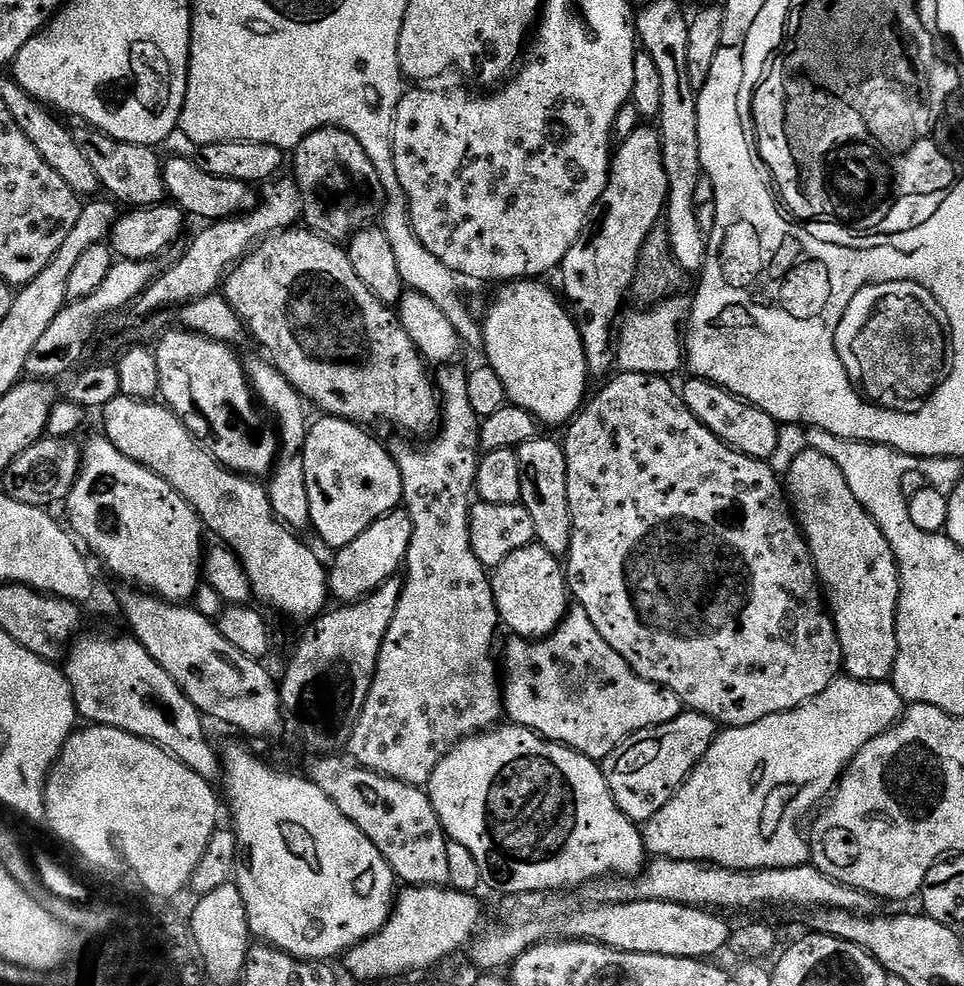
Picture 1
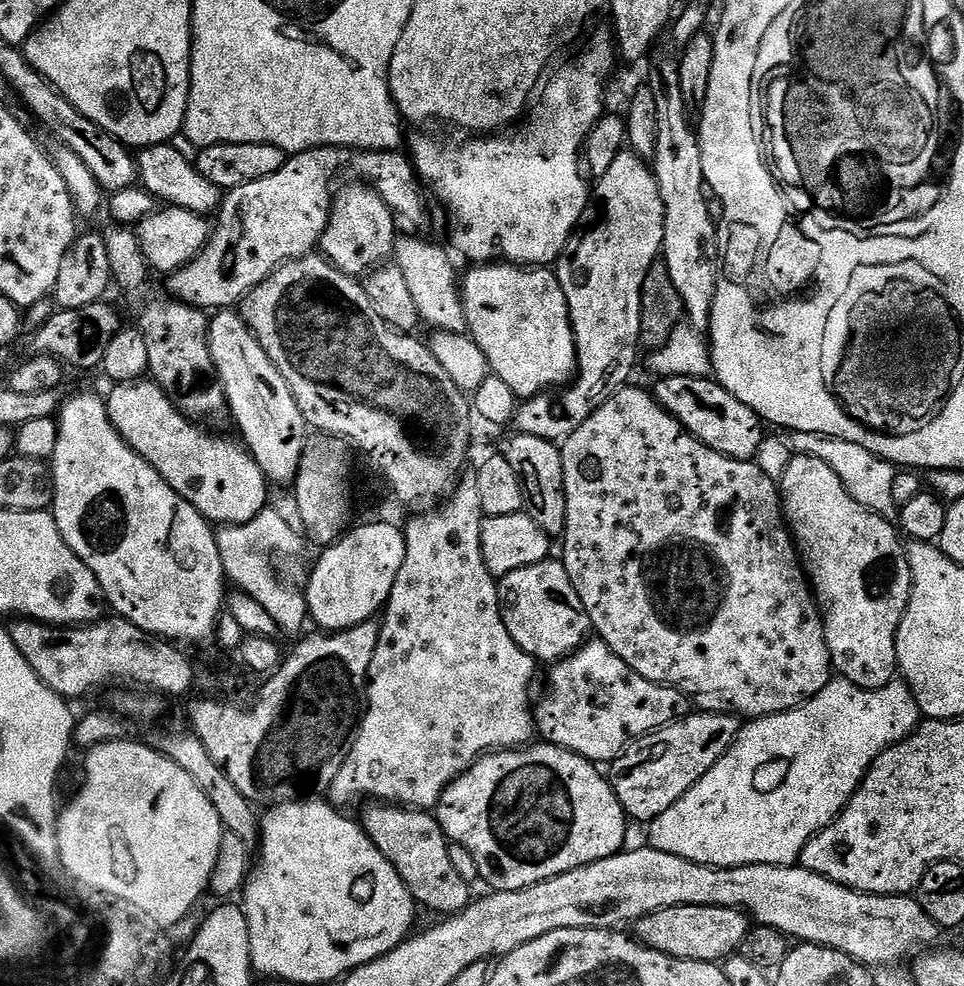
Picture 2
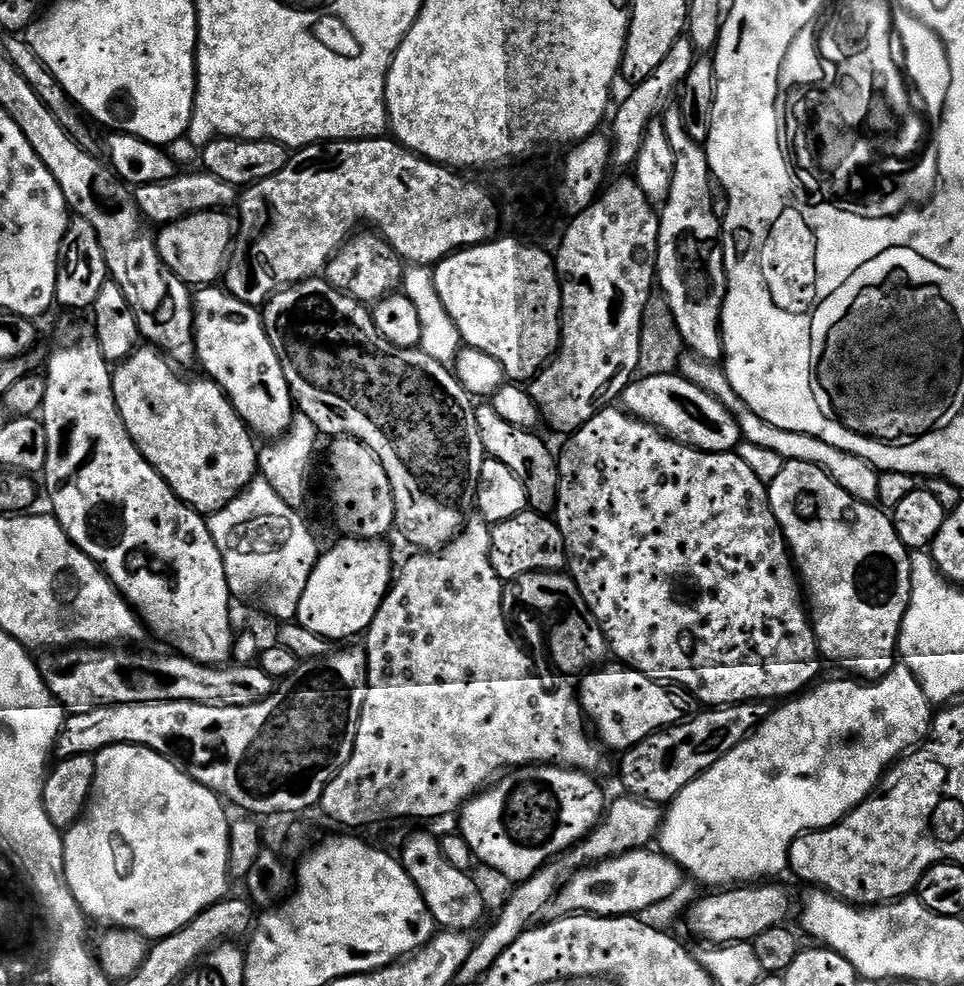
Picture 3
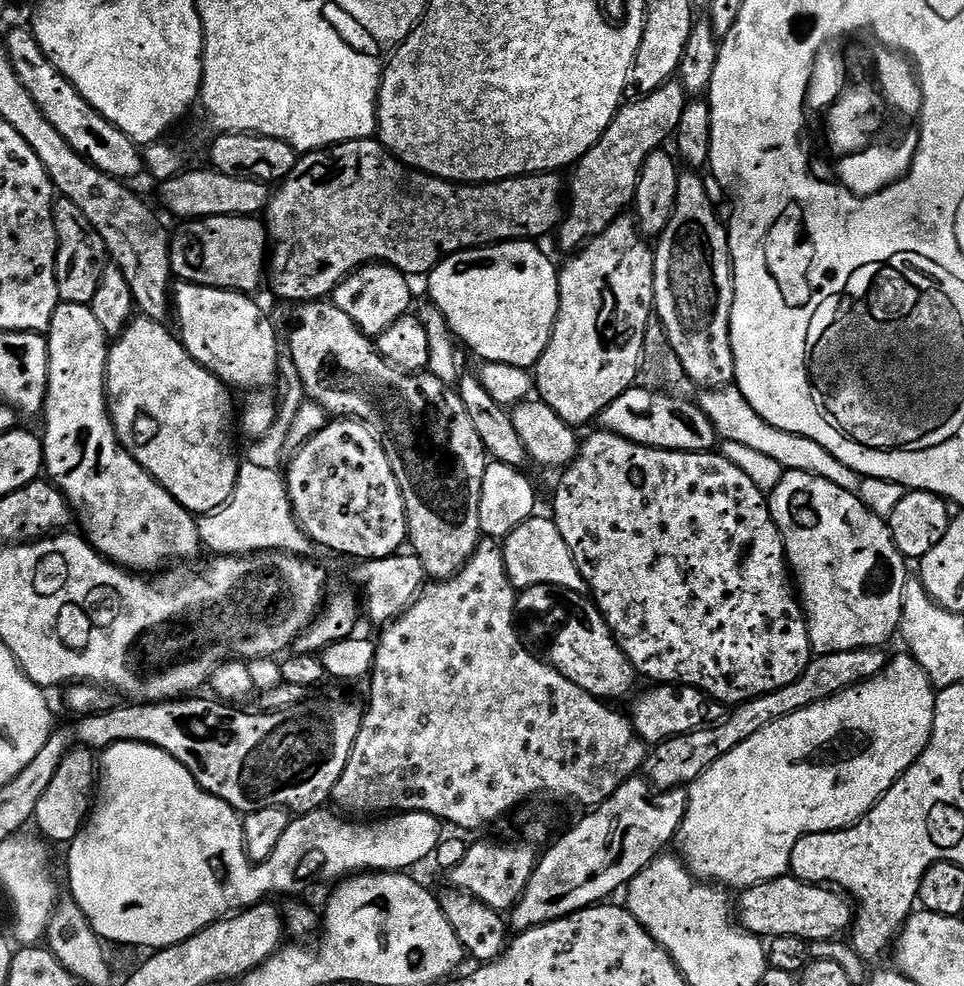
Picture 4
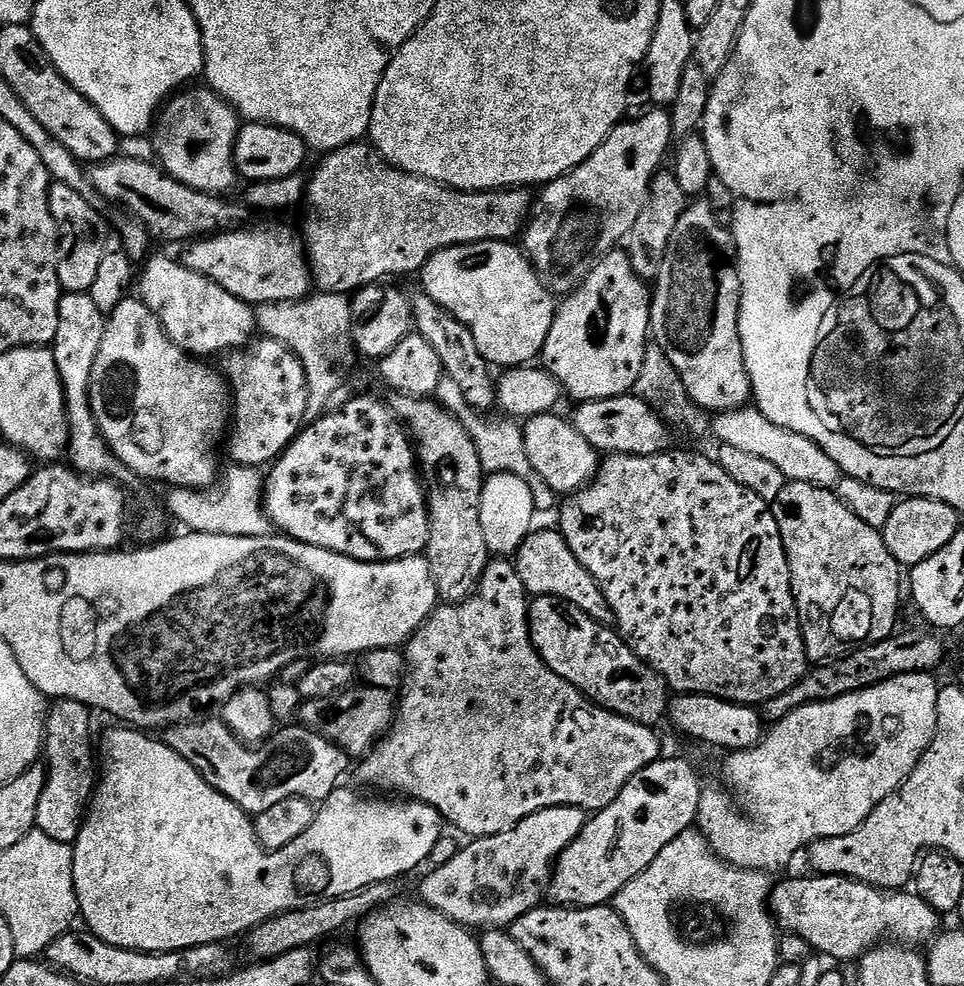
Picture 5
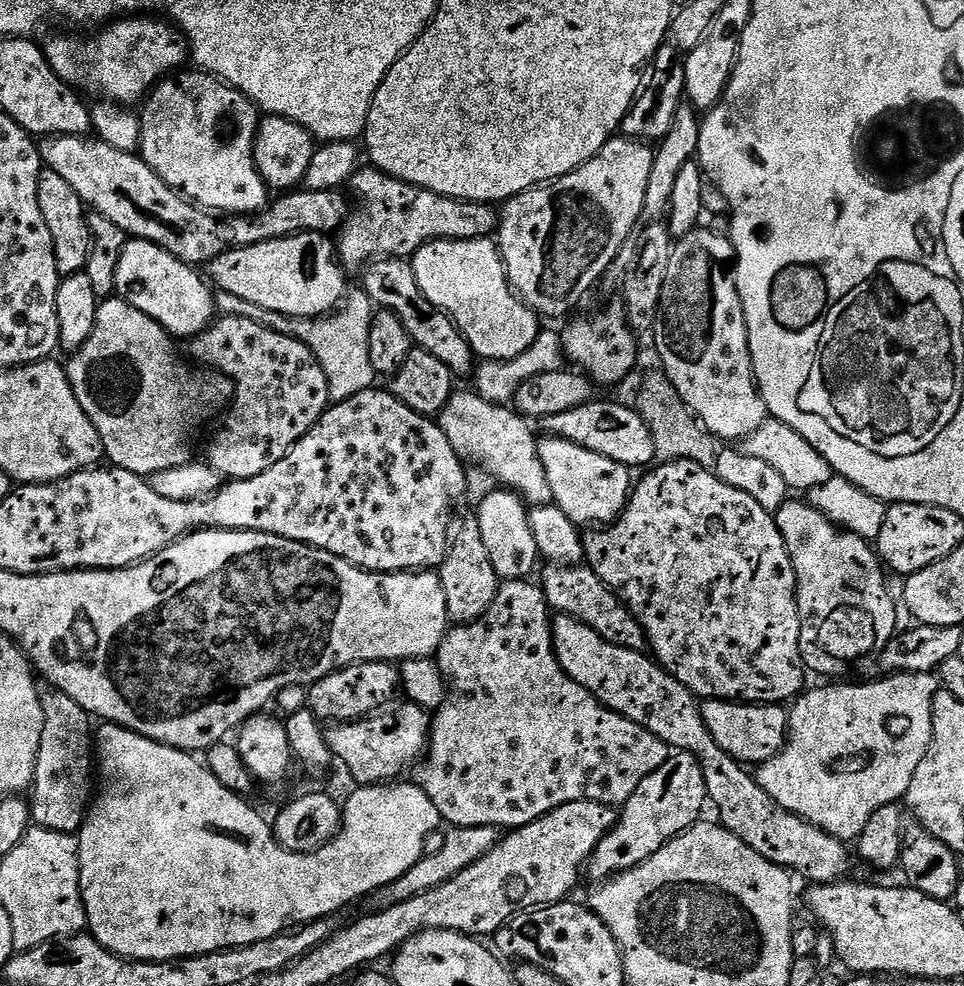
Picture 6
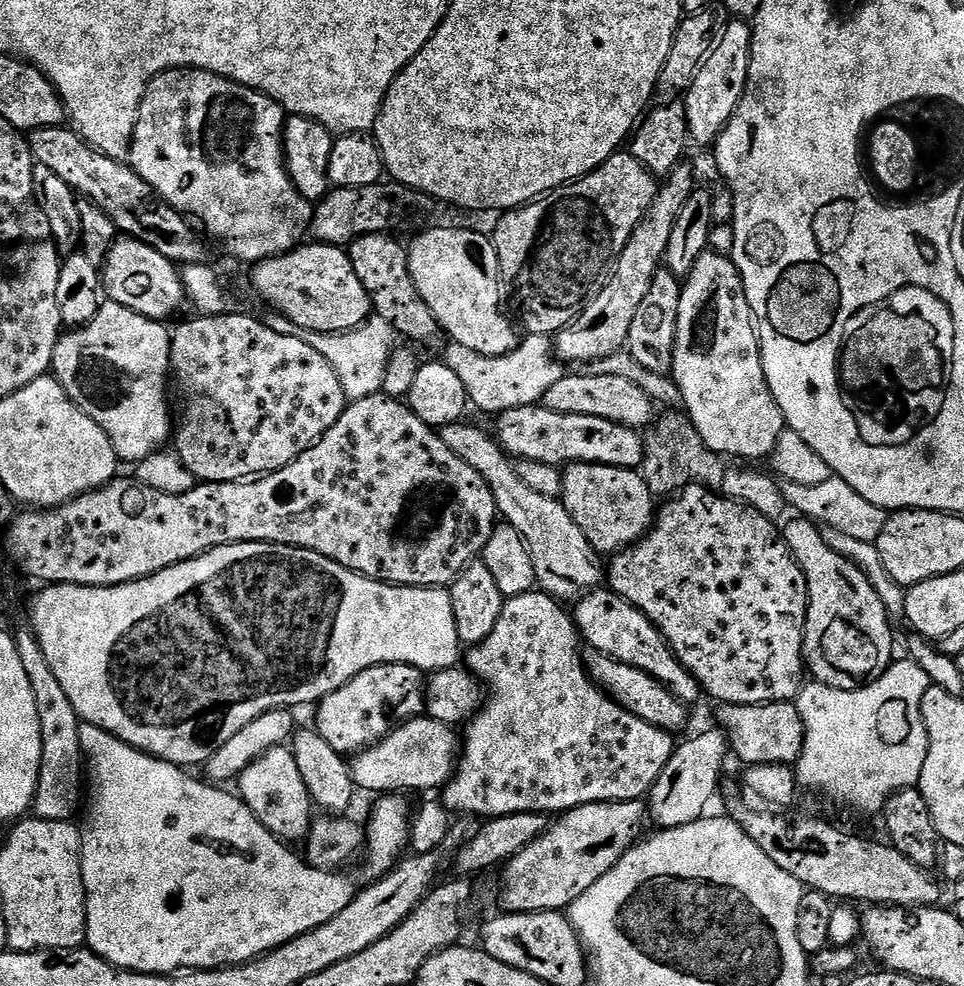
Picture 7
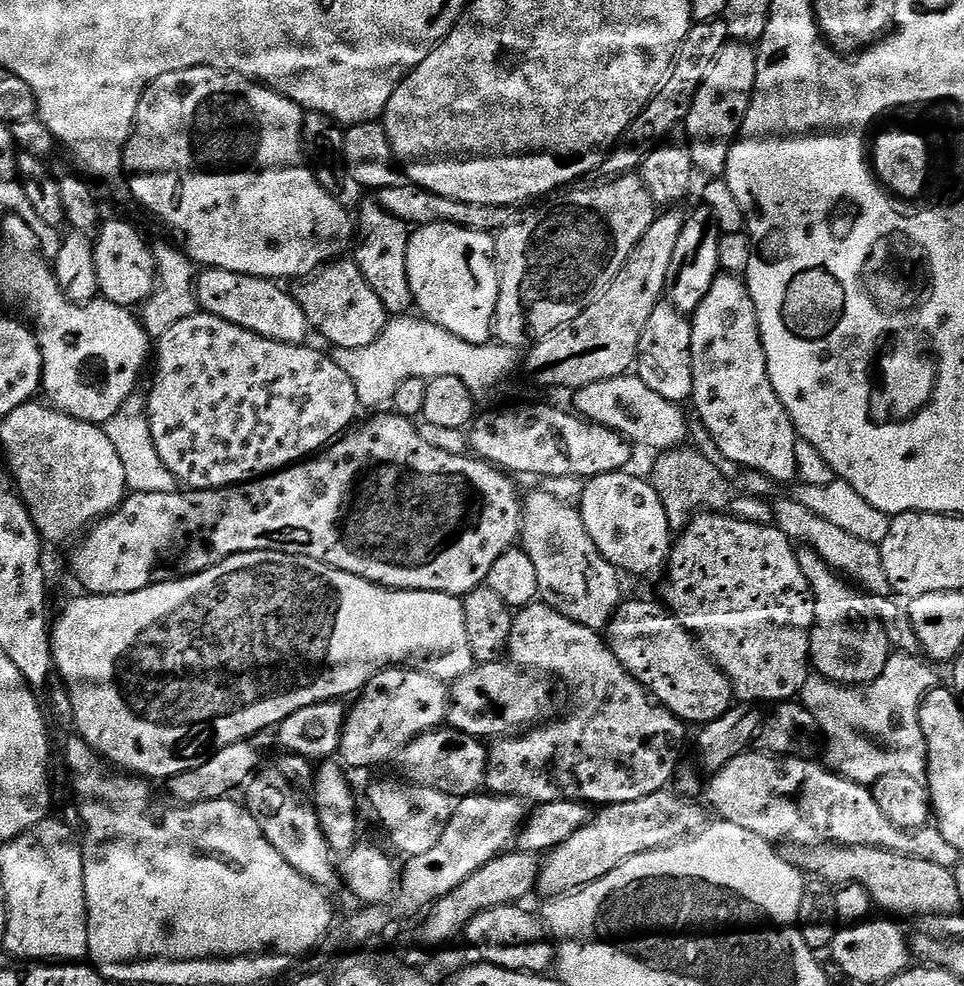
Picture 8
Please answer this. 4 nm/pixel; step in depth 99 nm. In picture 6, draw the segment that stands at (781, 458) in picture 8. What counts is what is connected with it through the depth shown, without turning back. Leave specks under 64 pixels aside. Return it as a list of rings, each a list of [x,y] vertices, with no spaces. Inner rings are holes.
[[[700,226],[697,227],[695,232],[681,236],[675,241],[670,258],[670,270],[666,270],[666,282],[660,299],[660,320],[662,321],[662,327],[659,329],[659,332],[661,331],[660,337],[656,340],[656,352],[660,355],[661,362],[664,363],[662,371],[665,376],[670,378],[670,382],[678,390],[678,394],[682,394],[686,406],[696,415],[696,419],[720,442],[739,442],[745,440],[750,434],[754,434],[754,430],[758,430],[758,426],[762,426],[764,421],[769,419],[770,413],[764,404],[764,399],[760,397],[759,388],[756,387],[756,375],[752,373],[748,327],[746,326],[744,307],[740,301],[738,286],[736,285],[736,248],[727,235],[720,235],[708,226]]]

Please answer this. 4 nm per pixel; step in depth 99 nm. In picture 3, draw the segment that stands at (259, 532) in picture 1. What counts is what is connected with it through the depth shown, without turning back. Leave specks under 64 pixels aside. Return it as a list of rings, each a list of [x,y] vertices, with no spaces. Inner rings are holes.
[[[141,346],[123,361],[112,373],[112,385],[114,386],[114,398],[118,410],[122,414],[122,422],[126,426],[126,430],[130,434],[130,438],[134,442],[134,446],[138,446],[138,450],[146,458],[146,462],[150,462],[150,466],[154,466],[157,474],[165,480],[170,486],[170,490],[174,490],[174,494],[183,504],[190,505],[191,508],[196,509],[201,514],[211,514],[222,510],[228,505],[236,496],[239,496],[253,480],[257,479],[257,453],[258,444],[254,439],[253,433],[250,431],[247,424],[244,423],[239,414],[234,410],[234,406],[228,401],[228,396],[223,390],[218,387],[213,380],[201,378],[201,380],[183,380],[176,372],[177,369],[173,367],[167,356],[163,352],[157,352],[151,346]]]

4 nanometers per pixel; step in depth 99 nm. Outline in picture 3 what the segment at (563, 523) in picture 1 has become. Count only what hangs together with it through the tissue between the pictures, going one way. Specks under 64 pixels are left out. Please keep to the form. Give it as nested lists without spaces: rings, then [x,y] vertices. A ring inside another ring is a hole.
[[[484,402],[476,408],[478,422],[478,438],[482,438],[484,455],[487,459],[502,462],[502,466],[510,466],[510,470],[526,486],[528,508],[534,512],[555,513],[558,494],[560,493],[560,466],[555,451],[548,449],[548,444],[535,431],[527,432],[521,428],[510,426],[506,418],[498,418],[491,403]]]

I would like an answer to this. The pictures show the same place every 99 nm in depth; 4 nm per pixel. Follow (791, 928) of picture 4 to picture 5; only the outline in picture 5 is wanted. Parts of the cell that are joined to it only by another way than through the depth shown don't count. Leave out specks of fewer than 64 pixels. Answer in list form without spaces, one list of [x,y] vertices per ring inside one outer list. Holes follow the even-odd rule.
[[[807,875],[801,880],[779,881],[772,889],[770,911],[784,932],[806,938],[829,961],[859,961],[888,937],[908,946],[927,945],[941,931],[941,913],[911,891],[871,888],[849,876]]]

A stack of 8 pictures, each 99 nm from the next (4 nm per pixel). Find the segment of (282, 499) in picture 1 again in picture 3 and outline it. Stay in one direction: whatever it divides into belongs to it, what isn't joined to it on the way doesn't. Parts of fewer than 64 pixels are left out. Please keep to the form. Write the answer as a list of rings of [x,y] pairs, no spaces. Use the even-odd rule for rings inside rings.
[[[204,286],[195,293],[194,311],[196,314],[196,360],[208,371],[205,372],[207,379],[213,380],[226,393],[234,410],[257,437],[283,437],[292,425],[294,401],[290,386],[286,382],[286,374],[282,370],[282,362],[278,362],[278,354],[274,346],[270,346],[270,338],[264,329],[261,309],[234,298],[223,287]]]

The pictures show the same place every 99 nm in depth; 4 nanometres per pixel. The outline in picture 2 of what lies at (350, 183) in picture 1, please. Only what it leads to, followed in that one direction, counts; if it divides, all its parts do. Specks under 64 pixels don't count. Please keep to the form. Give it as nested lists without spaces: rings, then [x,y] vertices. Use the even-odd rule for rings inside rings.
[[[367,182],[355,183],[346,185],[344,193],[333,199],[328,225],[324,228],[318,248],[324,259],[342,270],[342,274],[364,278],[372,269],[393,259],[398,229],[392,211],[376,189]]]

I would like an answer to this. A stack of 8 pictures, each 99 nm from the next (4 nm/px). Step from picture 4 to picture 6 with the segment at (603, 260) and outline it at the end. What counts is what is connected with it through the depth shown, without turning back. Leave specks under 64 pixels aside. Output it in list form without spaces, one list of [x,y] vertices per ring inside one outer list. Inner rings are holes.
[[[619,303],[612,304],[595,320],[588,316],[563,329],[564,354],[589,380],[600,384],[620,384],[636,368],[636,340],[627,315]]]

